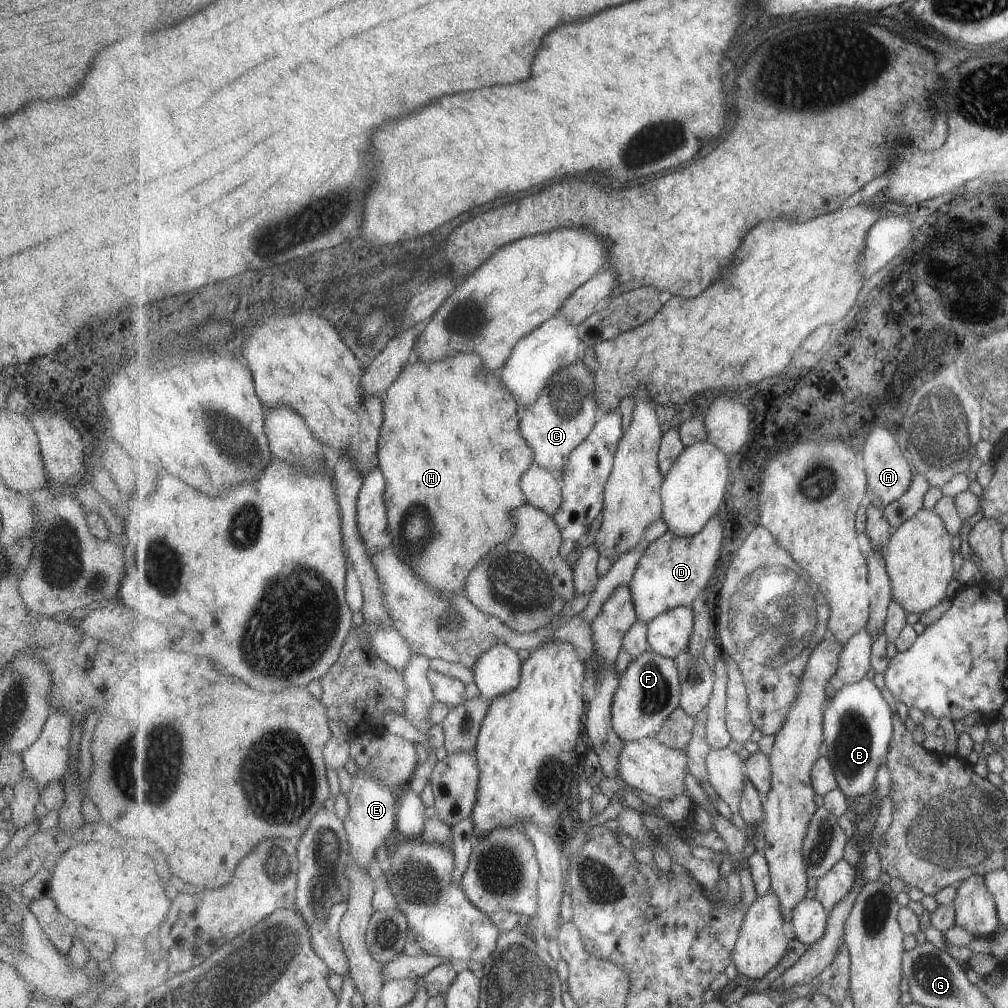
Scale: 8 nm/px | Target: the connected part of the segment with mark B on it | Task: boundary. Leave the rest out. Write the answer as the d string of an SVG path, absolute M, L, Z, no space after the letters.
M864 678L862 681L845 685L831 700L827 702L824 718L824 742L828 746L828 759L836 772L838 786L849 799L865 797L873 792L877 770L881 764L886 764L894 737L894 713L889 702L883 698L881 690L872 680Z

